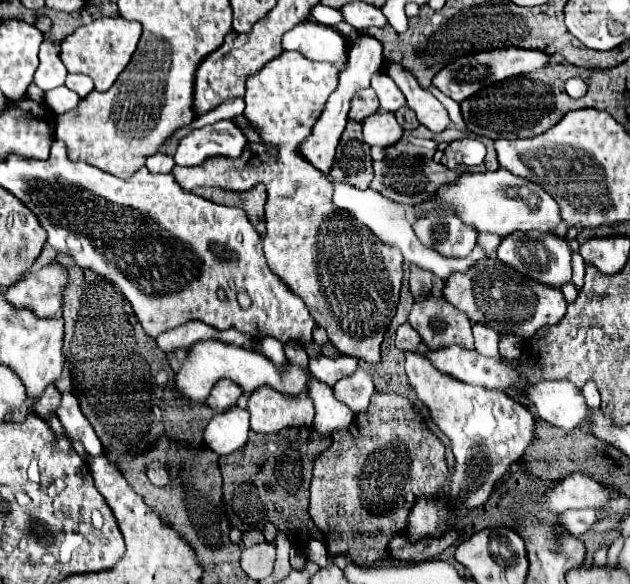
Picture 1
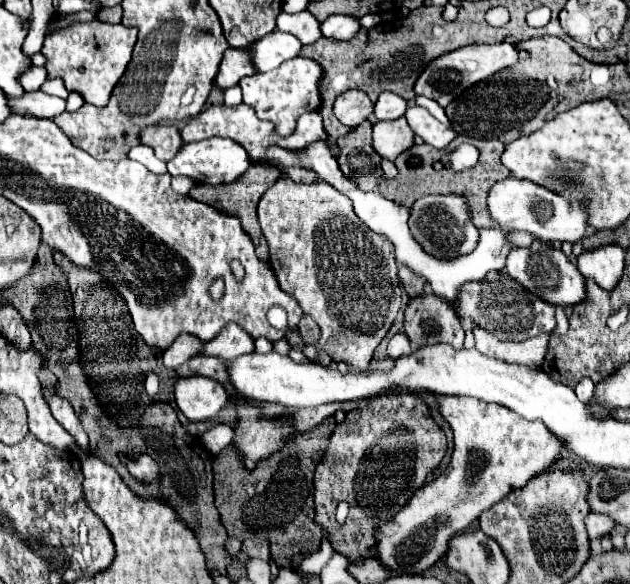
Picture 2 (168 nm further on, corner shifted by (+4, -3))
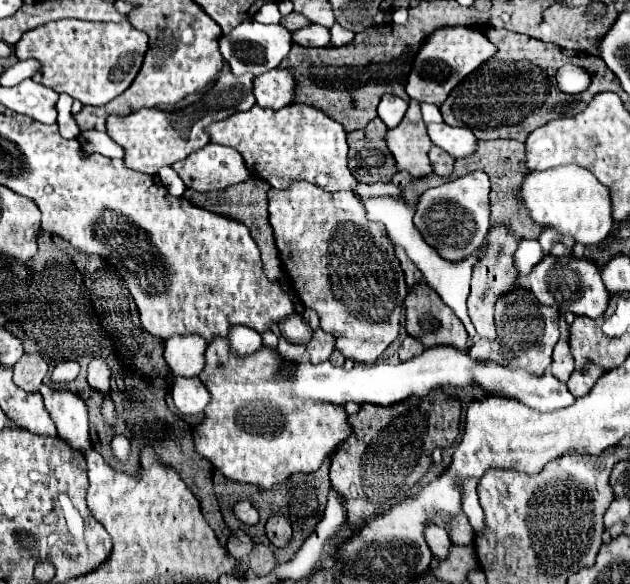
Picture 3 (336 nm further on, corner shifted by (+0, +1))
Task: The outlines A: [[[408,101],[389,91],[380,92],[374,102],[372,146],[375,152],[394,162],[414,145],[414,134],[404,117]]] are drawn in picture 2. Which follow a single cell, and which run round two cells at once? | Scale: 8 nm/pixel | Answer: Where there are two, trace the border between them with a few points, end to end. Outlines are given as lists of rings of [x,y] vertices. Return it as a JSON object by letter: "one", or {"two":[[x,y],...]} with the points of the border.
{"A":{"two":[[403,117],[392,120],[374,120]]}}

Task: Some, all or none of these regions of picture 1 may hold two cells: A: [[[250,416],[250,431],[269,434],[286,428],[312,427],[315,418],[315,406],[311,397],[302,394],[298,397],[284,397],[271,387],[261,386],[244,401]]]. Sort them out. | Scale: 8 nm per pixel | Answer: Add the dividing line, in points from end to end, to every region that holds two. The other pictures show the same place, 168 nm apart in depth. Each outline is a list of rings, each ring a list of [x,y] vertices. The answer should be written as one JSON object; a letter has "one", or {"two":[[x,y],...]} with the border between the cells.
{"A":"one"}

